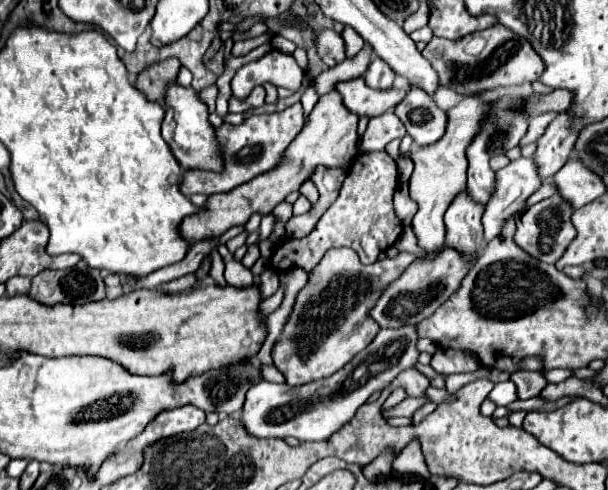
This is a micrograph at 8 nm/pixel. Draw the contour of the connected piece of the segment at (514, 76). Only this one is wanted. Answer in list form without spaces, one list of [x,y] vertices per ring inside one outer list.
[[[496,24],[494,28],[478,32],[482,38],[488,38],[488,44],[480,56],[470,56],[464,52],[464,46],[468,44],[470,36],[460,40],[444,40],[444,38],[432,38],[428,46],[422,50],[422,56],[434,62],[434,70],[440,74],[440,84],[446,88],[456,90],[458,94],[476,94],[484,90],[494,90],[498,86],[512,86],[512,84],[524,84],[534,82],[542,76],[546,70],[544,60],[534,52],[532,44],[526,42],[526,38],[506,30],[502,24]]]

